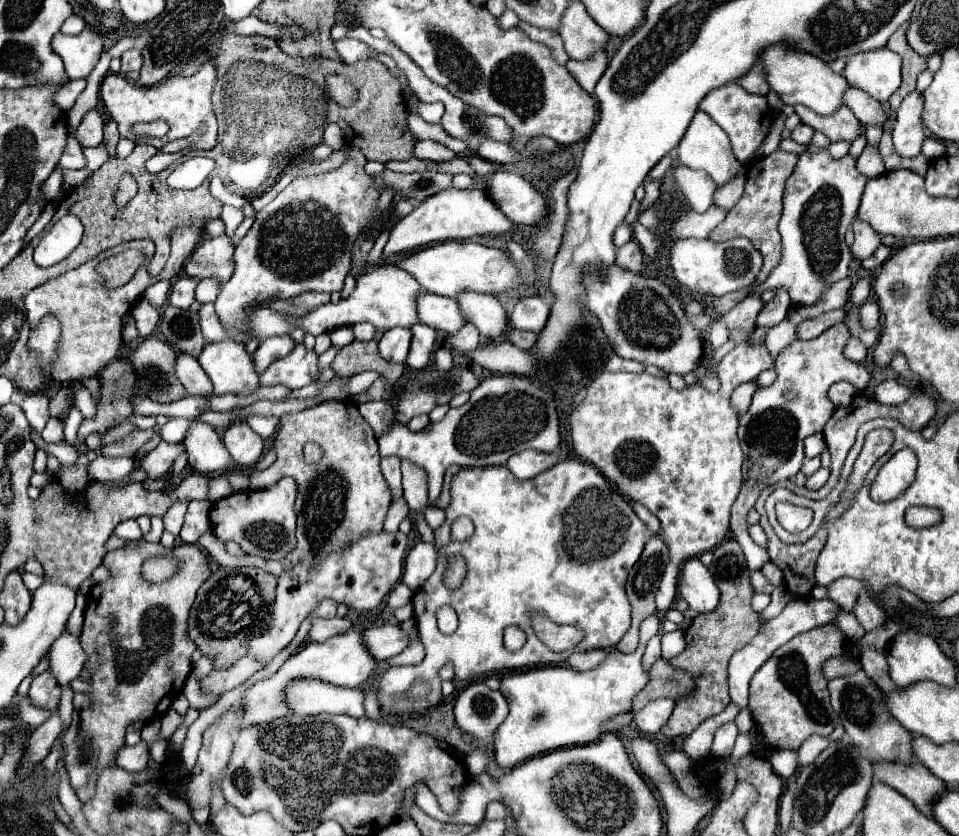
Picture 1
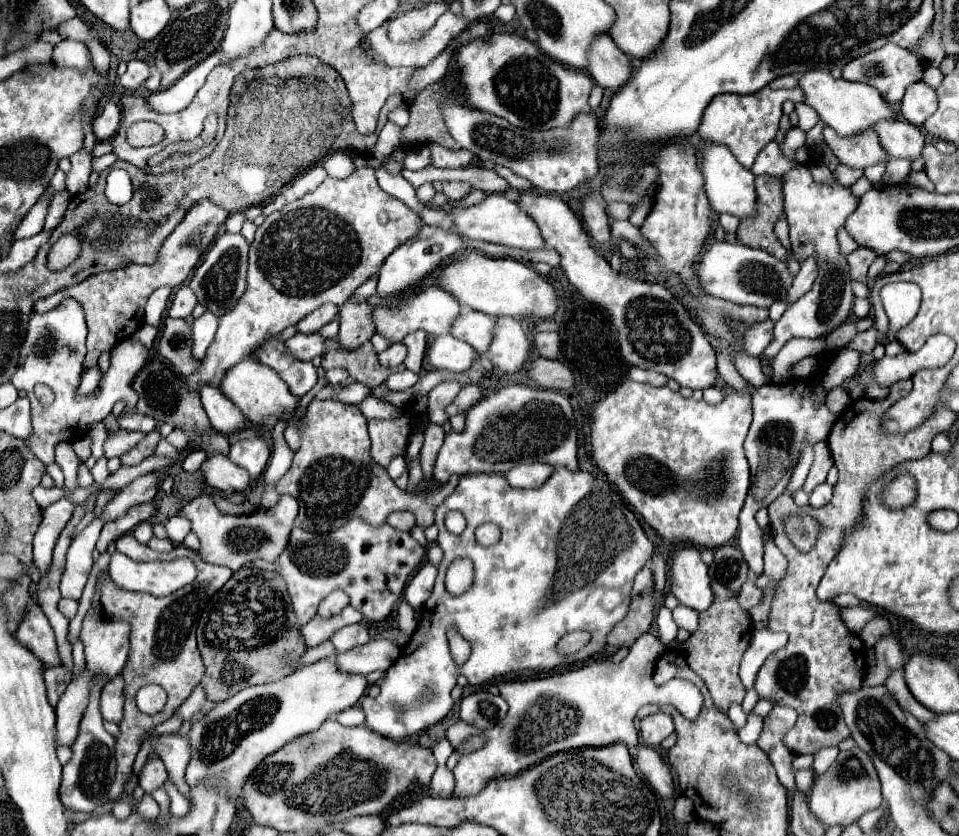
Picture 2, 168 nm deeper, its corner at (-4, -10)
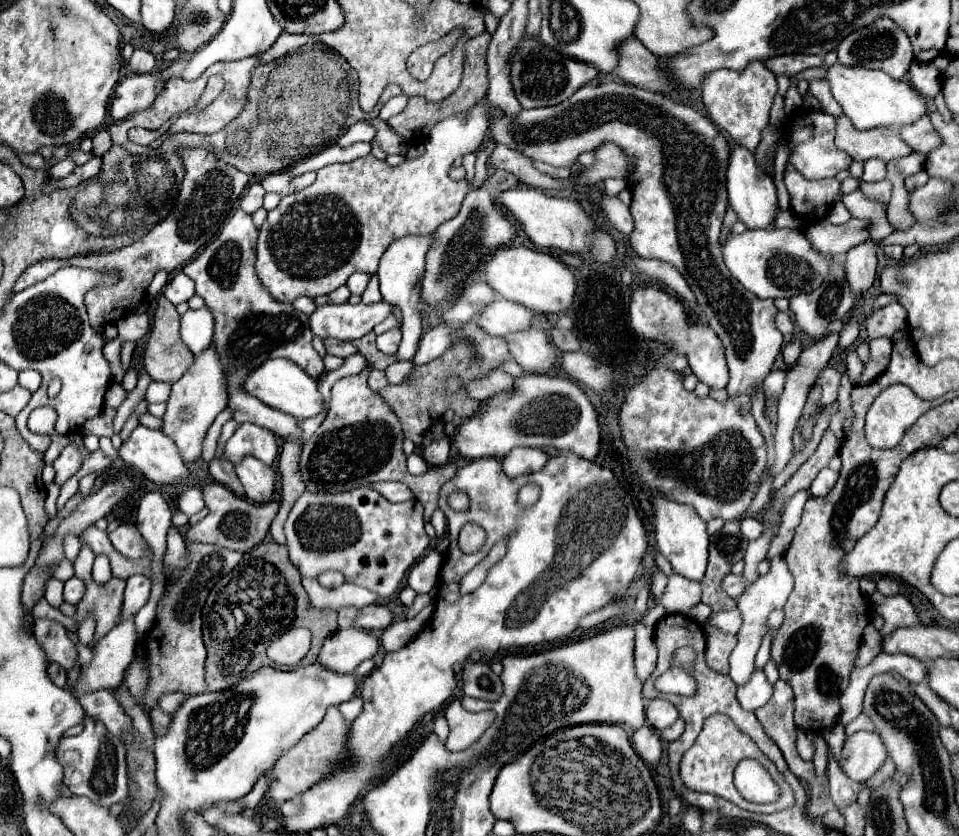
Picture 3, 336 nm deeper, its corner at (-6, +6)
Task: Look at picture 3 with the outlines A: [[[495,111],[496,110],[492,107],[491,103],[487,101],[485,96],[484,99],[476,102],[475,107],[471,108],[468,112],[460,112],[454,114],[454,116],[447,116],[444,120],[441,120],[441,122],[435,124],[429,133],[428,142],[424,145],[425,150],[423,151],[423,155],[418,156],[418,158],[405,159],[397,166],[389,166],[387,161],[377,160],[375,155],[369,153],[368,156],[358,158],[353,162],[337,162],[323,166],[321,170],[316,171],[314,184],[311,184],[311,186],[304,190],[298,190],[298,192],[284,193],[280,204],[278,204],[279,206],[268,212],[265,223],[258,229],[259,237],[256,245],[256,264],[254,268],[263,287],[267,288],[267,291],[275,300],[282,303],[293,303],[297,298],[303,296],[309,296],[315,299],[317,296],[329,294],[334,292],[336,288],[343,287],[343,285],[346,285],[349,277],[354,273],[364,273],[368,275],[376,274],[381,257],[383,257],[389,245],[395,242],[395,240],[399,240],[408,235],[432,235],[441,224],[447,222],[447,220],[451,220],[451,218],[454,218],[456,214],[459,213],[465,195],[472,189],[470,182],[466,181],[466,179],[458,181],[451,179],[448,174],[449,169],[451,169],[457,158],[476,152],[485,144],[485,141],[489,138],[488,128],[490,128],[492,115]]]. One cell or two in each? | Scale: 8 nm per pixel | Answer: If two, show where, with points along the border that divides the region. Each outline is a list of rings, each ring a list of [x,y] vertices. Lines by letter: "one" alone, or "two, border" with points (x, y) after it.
A: one

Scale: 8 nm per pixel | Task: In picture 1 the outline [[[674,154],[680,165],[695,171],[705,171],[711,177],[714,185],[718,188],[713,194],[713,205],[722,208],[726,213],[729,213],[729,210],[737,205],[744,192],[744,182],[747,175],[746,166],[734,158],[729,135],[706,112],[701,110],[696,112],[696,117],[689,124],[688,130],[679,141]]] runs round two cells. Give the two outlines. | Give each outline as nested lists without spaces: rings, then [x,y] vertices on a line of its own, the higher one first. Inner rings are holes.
[[[701,110],[696,112],[696,117],[689,124],[688,130],[679,141],[674,154],[680,165],[695,171],[705,171],[718,189],[733,181],[737,175],[746,172],[746,166],[734,158],[729,135],[706,112]]]
[[[747,172],[741,173],[733,181],[717,189],[713,194],[713,205],[729,213],[729,210],[732,210],[737,205],[741,195],[743,195],[746,175]]]

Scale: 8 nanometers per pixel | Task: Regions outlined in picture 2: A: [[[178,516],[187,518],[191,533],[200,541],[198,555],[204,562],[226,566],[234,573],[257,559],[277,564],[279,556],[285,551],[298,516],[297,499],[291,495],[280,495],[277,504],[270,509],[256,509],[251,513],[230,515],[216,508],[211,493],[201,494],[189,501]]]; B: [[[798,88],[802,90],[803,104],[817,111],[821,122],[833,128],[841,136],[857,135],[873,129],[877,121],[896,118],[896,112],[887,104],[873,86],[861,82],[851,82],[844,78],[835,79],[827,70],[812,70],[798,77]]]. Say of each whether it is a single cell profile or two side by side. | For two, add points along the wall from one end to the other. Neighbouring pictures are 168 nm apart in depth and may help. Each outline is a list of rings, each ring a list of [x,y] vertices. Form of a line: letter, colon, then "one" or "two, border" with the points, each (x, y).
A: one
B: one

